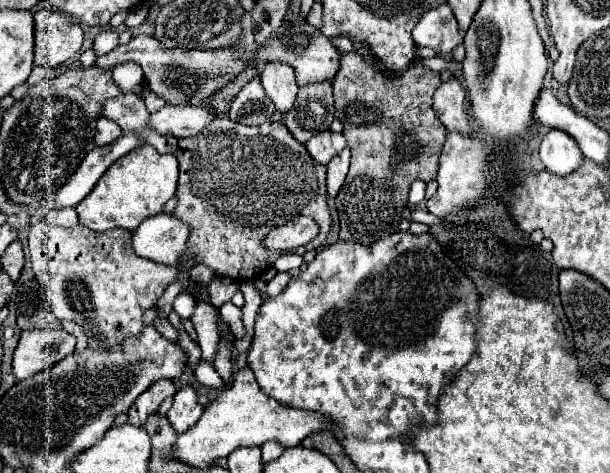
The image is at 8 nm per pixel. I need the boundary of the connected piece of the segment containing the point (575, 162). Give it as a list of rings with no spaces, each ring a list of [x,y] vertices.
[[[550,129],[548,135],[542,139],[540,159],[548,171],[556,175],[570,175],[572,171],[576,171],[580,161],[584,161],[584,155],[568,133]]]

